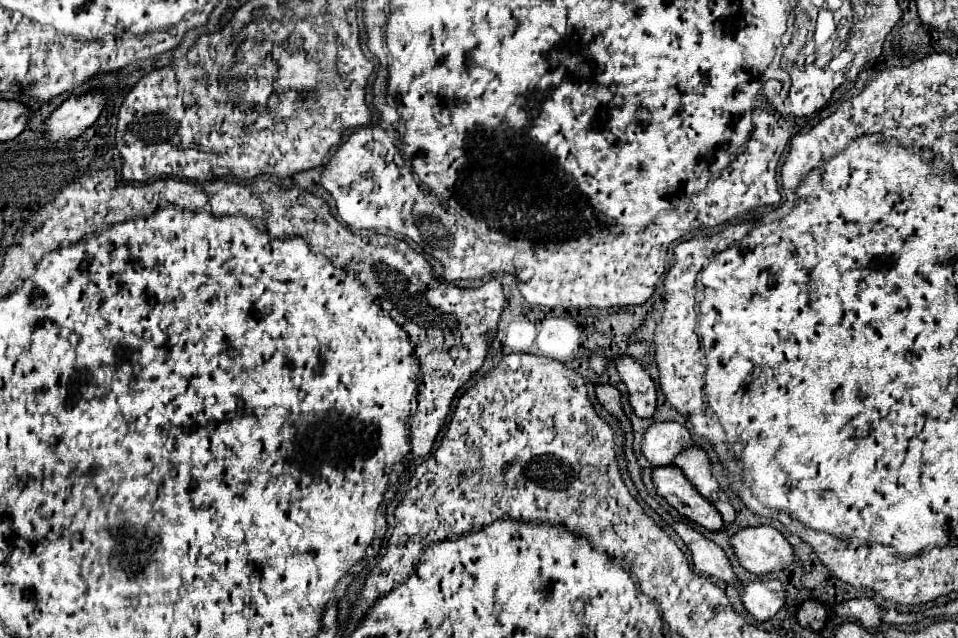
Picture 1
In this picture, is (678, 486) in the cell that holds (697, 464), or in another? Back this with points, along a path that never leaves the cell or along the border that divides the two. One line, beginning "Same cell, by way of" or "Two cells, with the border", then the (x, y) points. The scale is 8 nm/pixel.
Two cells, with the border (674, 465), (680, 469), (680, 472), (683, 472), (683, 475), (692, 483), (692, 486), (707, 501), (715, 505), (723, 518), (724, 524)

